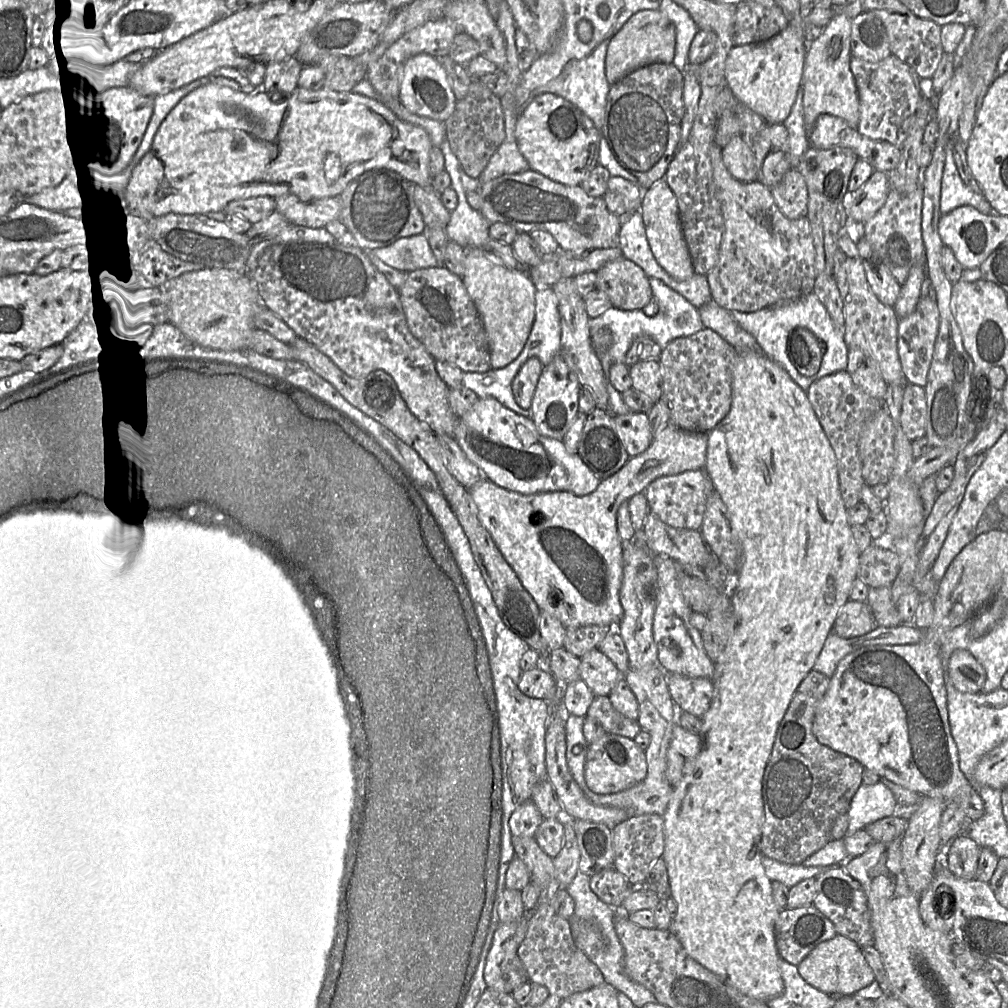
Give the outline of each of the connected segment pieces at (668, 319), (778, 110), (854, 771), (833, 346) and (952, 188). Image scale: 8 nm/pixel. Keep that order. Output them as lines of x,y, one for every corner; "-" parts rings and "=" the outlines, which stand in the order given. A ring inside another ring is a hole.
649,278
649,284
653,297
659,305
658,313
649,317
644,314
643,310
621,310
614,306
609,308
601,316
589,318
589,332
591,328
608,328
613,336
611,347
603,354
599,355
609,396
610,413
612,415
625,415
632,410
625,404
621,397
621,393
612,385
610,381
610,368
618,362
625,362
626,354
631,347
633,341
642,335
651,337
662,350
674,339
679,337
691,336
698,333
704,328
698,309
688,302
682,295
665,285
657,278
=
816,8
807,16
802,17
801,27
794,27
788,24
783,31
765,42
741,46
734,45
725,62
725,77
738,102
761,116
768,124
783,123
790,115
802,80
807,45
809,44
805,40
804,26
805,24
810,24
824,28
834,16
833,8
=
811,670
795,691
778,727
774,745
762,779
764,823
760,851
764,857
788,865
800,865
825,847
831,839
835,820
848,813
851,801
862,785
864,767
855,759
820,744
812,732
816,708
827,691
830,678
=
809,293
793,301
785,301
771,307
751,313
732,311
732,316
739,326
752,335
762,352
779,364
804,391
808,391
811,384
824,376
847,370
848,347
844,341
844,331
832,321
824,305
814,293
-
796,328
805,328
817,336
826,345
820,368
813,377
806,377
798,372
790,361
787,353
789,334
=
948,143
941,182
941,215
947,214
960,206
973,206
984,214
994,213
984,195
975,193
962,181
953,158
952,143

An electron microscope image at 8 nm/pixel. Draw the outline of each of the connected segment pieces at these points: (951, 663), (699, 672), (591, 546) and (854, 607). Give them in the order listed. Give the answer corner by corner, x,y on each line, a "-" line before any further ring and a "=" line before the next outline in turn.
958,649
948,660
947,676
960,692
977,693
985,683
986,672
969,651
=
652,554
657,570
658,596
653,619
653,635
658,661
665,673
712,679
714,664
707,655
701,632
690,622
692,609
686,603
677,580
678,563
666,555
=
669,423
656,434
646,451
631,457
617,473
601,480
597,489
589,495
577,496
569,491
524,495
502,488
487,478
475,484
469,492
477,506
481,524
540,611
547,611
558,619
552,611
554,607
565,610
569,616
566,629
588,625
617,627
623,616
619,594
625,547
617,530
617,511
623,502
638,493
645,493
646,488
657,478
704,469
707,445
708,433
686,431
=
849,599
841,608
833,631
842,638
862,636
877,627
867,602

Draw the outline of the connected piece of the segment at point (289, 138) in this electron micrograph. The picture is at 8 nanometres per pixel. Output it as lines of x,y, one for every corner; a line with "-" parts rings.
212,82
202,85
185,95
162,121
149,151
139,162
127,189
127,208
123,210
146,212
153,217
168,213
207,215
211,212
224,212
227,204
232,200
258,196
268,196
275,199
279,196
292,194
302,201
335,197
339,196
353,179
368,170
376,168
392,170
414,184
432,189
433,177
429,171
429,153
433,145
429,135
422,127
400,120
381,103
351,91
338,92
326,88
309,90
296,87
291,95
286,95
277,101
272,99
273,96
279,95
282,94
272,92
272,95
268,95
261,89
255,93
246,94

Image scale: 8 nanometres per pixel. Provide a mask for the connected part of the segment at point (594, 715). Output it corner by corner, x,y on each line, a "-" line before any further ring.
595,696
585,717
597,721
604,732
631,740
642,731
637,720
629,719
614,709
609,696

